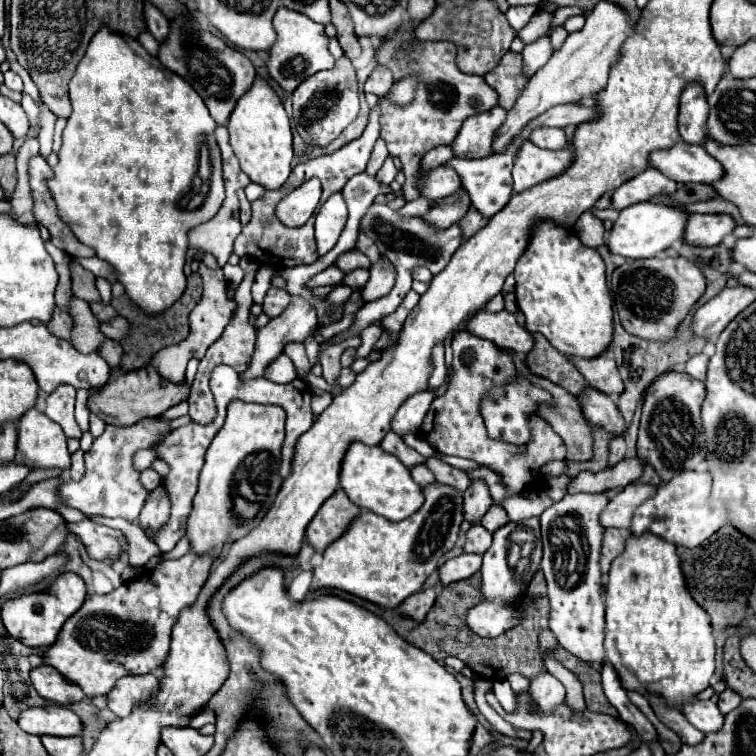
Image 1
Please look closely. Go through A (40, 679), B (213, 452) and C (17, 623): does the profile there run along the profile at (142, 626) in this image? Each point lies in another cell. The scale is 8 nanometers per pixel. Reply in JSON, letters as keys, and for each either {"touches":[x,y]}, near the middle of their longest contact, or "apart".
{"A":{"touches":[66,678]},"B":{"touches":[202,554]},"C":{"touches":[66,621]}}

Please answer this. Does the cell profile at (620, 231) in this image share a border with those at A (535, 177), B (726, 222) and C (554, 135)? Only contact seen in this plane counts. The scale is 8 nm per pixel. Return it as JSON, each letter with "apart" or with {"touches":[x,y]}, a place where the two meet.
{"A":"apart","B":{"touches":[684,227]},"C":"apart"}

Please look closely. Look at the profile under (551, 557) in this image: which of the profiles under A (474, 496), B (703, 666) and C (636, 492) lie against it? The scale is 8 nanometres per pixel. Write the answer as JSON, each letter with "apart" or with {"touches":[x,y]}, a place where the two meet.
{"A":"apart","B":{"touches":[604,627]},"C":{"touches":[600,513]}}

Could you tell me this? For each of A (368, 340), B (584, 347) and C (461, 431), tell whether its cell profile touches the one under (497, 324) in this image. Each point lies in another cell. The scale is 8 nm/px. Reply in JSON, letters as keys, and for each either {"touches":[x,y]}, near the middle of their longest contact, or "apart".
{"A":"apart","B":{"touches":[528,329]},"C":{"touches":[488,340]}}

